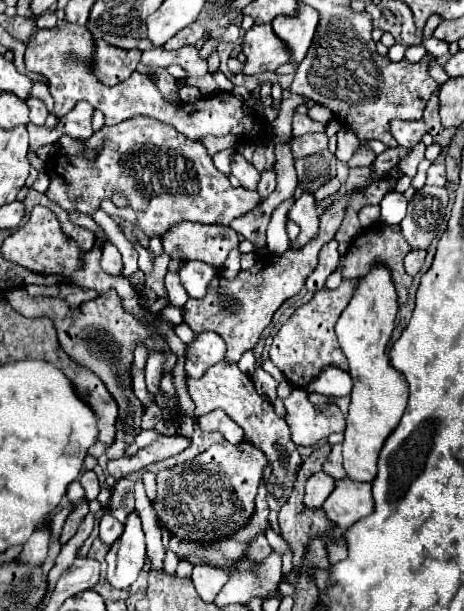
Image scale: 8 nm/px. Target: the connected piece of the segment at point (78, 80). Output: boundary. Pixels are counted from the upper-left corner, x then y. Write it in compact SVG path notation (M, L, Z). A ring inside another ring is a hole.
M64 23L54 29L36 29L26 43L24 63L28 71L38 71L48 77L50 93L54 97L54 111L58 117L66 115L78 101L88 101L94 109L104 113L106 125L116 125L120 121L132 119L136 115L150 115L168 125L174 125L180 133L184 133L190 141L202 141L208 135L224 137L234 135L240 139L268 139L258 131L258 119L252 113L244 111L244 103L236 99L232 93L218 91L216 95L202 97L193 103L172 103L166 101L154 83L154 79L146 73L132 73L132 77L124 79L120 85L108 87L100 85L96 77L92 77L92 33L86 27Z

